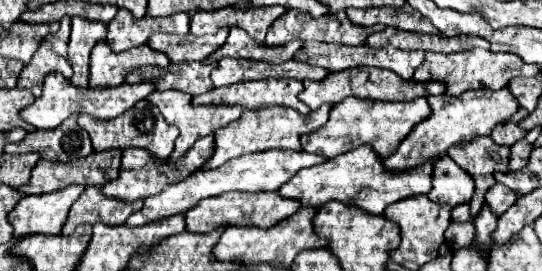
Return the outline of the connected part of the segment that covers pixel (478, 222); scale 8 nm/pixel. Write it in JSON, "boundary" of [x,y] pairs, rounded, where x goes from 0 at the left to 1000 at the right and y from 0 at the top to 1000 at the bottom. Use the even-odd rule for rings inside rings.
{"boundary":[[[893,760],[889,782],[875,804],[875,834],[878,834],[878,893],[882,893],[886,908],[908,900],[904,863],[908,863],[908,849],[915,841],[915,812],[919,812],[919,797],[908,790],[900,760]]]}

